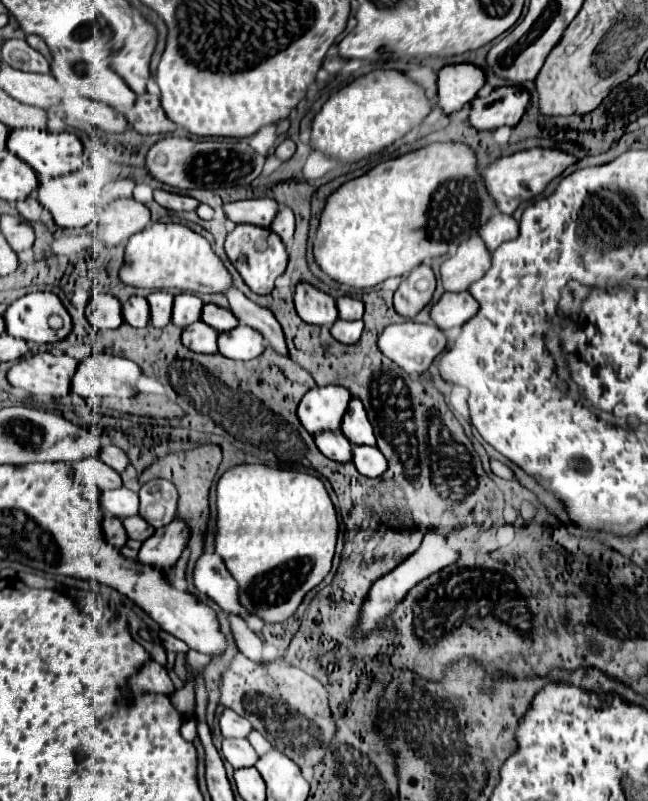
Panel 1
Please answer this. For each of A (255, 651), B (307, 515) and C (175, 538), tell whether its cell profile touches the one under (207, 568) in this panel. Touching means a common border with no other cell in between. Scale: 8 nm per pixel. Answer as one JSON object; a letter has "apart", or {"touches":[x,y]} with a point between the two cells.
{"A":{"touches":[237,614]},"B":{"touches":[234,581]},"C":"apart"}

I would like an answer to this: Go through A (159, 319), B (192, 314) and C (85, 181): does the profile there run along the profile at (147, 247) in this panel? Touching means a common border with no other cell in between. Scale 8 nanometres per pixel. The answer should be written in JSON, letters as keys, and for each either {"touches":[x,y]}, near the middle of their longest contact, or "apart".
{"A":{"touches":[161,289]},"B":{"touches":[188,291]},"C":"apart"}

